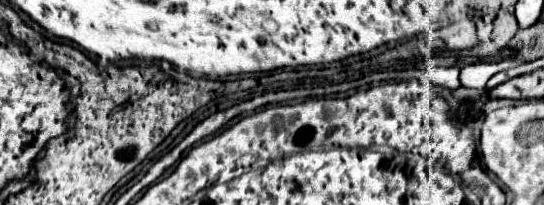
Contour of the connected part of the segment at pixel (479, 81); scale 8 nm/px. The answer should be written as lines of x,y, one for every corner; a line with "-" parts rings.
501,60
501,62
481,62
481,64
471,64
461,70
461,86
465,88
485,88
487,80
507,68
517,66
513,60

